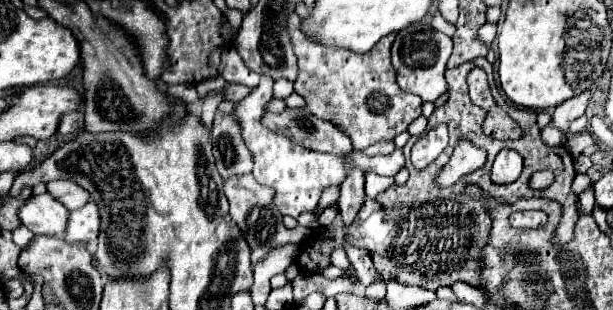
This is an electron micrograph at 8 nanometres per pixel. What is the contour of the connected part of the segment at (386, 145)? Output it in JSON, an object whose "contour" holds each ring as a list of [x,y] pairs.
{"contour":[[[381,140],[381,142],[377,142],[377,144],[373,144],[373,146],[369,146],[367,150],[363,150],[367,156],[377,156],[377,154],[391,154],[395,150],[395,144],[393,144],[393,140]]]}

